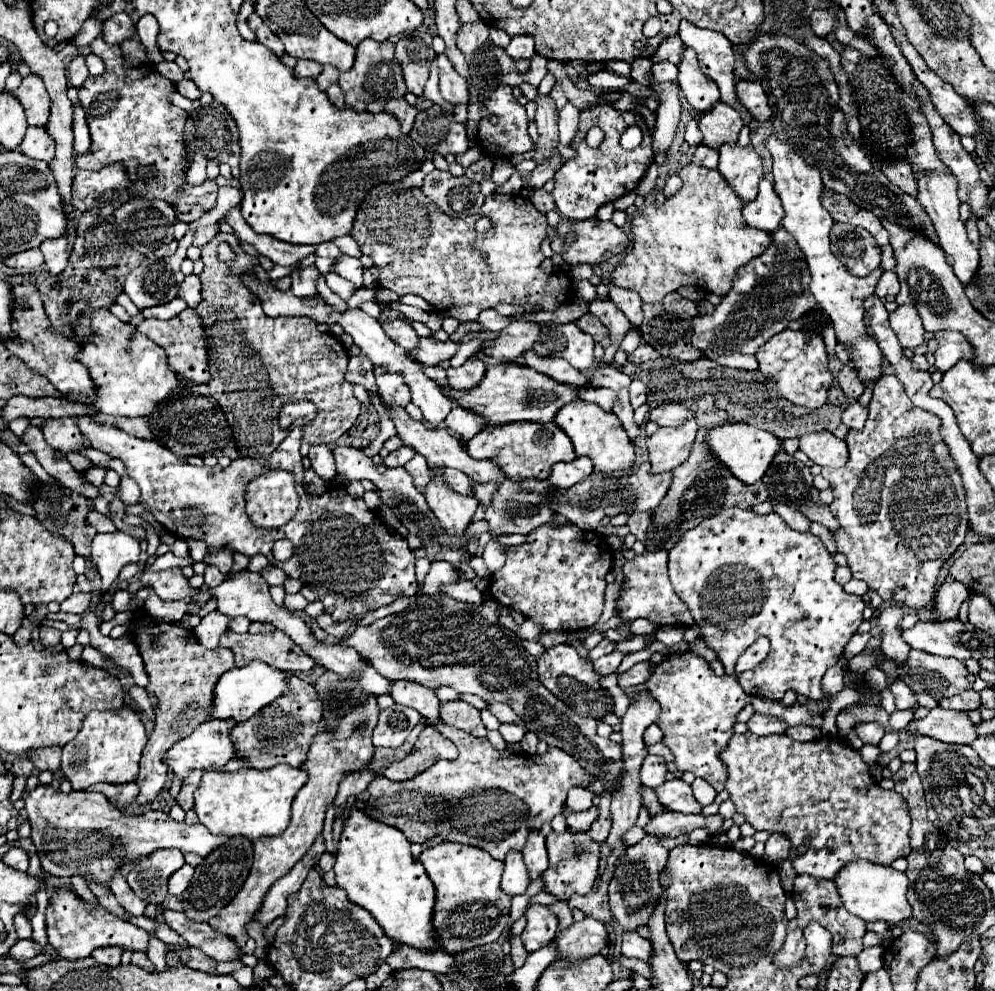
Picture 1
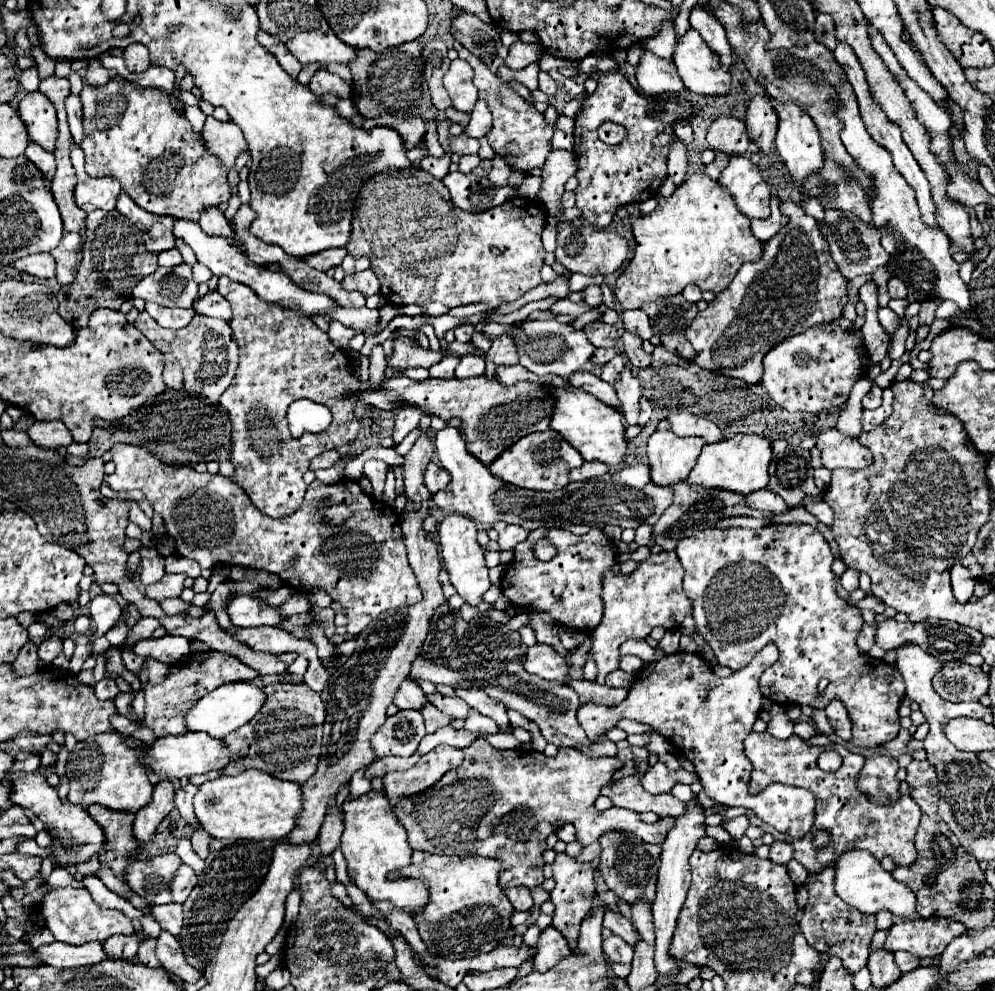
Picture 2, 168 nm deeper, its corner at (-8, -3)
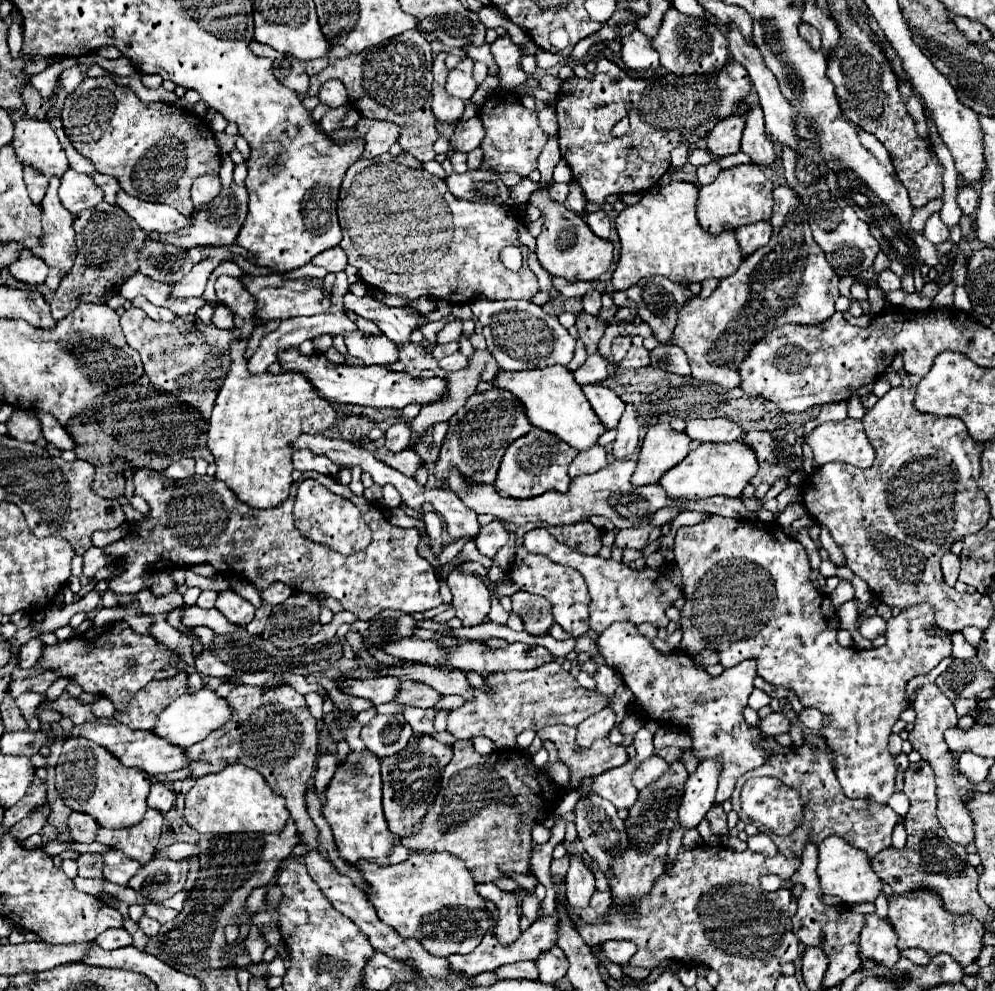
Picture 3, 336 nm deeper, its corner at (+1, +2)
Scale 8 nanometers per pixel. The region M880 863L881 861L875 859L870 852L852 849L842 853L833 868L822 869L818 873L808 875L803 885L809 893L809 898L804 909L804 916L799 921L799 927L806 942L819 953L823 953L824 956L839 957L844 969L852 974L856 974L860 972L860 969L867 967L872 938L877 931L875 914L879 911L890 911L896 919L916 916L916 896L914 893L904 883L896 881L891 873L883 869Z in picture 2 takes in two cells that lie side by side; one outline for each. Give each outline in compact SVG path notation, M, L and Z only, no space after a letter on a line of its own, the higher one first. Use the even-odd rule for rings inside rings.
M852 849L842 853L834 864L834 891L844 904L858 909L861 913L875 915L879 911L890 911L896 919L914 918L916 916L916 896L904 883L892 877L883 869L881 861L874 858L870 852Z
M834 868L822 869L818 873L808 875L803 886L807 889L809 898L799 927L806 942L813 949L824 956L839 957L844 969L856 974L867 967L872 938L877 931L877 919L875 915L861 913L858 909L844 904L844 900L834 891L834 880Z

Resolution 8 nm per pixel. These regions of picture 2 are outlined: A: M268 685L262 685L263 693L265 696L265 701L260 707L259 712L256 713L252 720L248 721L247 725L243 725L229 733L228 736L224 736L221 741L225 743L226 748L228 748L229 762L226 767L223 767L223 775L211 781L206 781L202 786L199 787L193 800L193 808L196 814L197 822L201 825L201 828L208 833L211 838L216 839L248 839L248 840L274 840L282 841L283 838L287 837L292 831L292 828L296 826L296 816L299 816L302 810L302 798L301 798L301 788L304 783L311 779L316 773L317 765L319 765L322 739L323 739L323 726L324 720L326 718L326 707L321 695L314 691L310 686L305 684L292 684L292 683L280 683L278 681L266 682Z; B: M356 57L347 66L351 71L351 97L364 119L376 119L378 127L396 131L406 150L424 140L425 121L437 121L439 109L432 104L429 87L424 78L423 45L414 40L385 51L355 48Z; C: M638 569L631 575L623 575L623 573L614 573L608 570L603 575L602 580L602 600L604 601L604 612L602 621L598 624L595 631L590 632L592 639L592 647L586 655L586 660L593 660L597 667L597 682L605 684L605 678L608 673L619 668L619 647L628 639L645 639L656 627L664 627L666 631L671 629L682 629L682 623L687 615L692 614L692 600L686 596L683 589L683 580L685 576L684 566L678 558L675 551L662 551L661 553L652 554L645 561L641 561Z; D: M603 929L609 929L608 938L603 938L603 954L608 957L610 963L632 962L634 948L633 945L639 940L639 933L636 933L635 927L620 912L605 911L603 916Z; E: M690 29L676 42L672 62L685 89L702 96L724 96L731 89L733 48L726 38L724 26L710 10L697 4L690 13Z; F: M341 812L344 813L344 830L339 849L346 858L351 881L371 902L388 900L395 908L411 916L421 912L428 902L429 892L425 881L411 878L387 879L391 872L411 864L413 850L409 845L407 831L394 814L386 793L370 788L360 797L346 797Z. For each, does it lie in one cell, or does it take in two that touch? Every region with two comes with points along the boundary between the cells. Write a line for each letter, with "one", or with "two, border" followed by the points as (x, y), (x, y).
A: two, border (223, 775), (233, 775), (247, 768), (258, 768), (276, 778), (295, 782), (300, 788)
B: two, border (377, 117), (381, 114), (391, 113), (400, 117), (419, 116), (424, 121)
C: one
D: two, border (610, 934), (616, 934), (632, 946)
E: two, border (691, 27), (719, 57), (721, 65), (731, 71)
F: one

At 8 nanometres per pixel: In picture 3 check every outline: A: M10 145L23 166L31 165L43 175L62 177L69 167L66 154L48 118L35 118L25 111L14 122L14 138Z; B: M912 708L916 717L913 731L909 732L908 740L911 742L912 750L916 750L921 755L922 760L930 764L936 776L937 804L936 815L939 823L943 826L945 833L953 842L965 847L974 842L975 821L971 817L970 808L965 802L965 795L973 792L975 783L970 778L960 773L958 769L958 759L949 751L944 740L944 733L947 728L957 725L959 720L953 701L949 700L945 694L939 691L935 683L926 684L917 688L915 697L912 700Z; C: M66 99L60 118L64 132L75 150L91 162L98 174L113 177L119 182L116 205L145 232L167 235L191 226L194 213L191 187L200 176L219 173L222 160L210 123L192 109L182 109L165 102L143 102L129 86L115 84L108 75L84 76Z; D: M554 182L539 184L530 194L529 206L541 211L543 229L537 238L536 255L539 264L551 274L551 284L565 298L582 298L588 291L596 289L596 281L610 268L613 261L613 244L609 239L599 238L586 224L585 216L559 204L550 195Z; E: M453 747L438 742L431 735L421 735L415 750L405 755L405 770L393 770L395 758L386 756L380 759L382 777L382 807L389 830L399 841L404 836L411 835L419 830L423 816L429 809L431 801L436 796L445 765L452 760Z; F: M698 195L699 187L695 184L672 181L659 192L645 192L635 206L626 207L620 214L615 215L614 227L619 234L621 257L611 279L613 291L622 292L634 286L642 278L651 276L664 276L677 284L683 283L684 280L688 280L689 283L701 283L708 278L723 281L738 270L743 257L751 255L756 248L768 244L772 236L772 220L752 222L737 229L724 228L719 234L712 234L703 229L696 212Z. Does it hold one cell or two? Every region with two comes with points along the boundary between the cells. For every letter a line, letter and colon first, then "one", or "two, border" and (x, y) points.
A: one
B: one
C: two, border (120, 189), (144, 201), (170, 205), (184, 215), (191, 216)
D: two, border (551, 276), (558, 275), (568, 281), (588, 280), (594, 282)
E: one
F: two, border (735, 229), (734, 236), (740, 252), (744, 256)

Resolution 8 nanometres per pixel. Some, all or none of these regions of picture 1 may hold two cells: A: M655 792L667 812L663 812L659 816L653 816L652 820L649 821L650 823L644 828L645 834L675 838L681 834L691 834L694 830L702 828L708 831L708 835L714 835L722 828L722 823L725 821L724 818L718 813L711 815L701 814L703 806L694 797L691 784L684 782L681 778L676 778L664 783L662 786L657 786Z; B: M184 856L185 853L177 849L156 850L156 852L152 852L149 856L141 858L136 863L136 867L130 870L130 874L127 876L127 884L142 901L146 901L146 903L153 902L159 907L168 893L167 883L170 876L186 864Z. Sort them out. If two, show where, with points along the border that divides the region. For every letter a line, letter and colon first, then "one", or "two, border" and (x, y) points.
A: two, border (667, 811), (684, 813), (700, 813)
B: one

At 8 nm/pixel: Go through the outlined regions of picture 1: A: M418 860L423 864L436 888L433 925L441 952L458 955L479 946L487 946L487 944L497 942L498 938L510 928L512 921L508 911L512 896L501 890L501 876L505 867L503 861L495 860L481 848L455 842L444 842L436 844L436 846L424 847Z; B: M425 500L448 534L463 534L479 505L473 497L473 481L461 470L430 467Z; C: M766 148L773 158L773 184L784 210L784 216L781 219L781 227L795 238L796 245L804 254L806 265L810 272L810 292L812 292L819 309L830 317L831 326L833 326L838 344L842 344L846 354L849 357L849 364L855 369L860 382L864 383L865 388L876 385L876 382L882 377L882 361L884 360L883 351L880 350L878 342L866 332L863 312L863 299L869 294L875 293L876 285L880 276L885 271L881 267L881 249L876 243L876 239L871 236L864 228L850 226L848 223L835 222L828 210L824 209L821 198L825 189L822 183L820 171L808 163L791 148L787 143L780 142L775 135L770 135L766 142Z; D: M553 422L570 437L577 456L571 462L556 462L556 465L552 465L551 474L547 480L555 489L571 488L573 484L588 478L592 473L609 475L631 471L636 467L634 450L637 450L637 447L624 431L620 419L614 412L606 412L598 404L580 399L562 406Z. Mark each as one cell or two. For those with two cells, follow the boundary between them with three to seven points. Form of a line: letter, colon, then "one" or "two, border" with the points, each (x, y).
A: one
B: two, border (445, 468), (442, 471), (445, 481), (455, 491), (472, 496)
C: two, border (835, 222), (830, 230), (830, 249), (843, 265), (857, 276), (880, 267)
D: two, border (577, 457), (585, 455), (593, 465), (593, 472)

